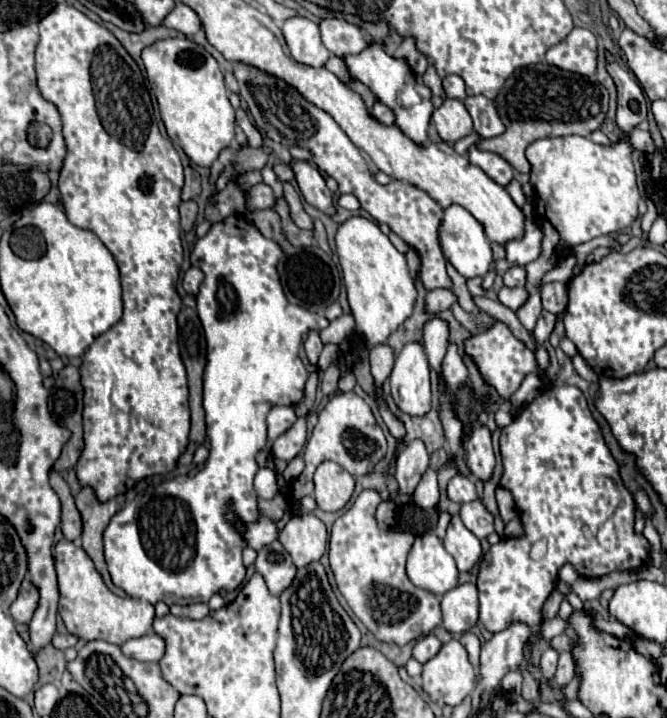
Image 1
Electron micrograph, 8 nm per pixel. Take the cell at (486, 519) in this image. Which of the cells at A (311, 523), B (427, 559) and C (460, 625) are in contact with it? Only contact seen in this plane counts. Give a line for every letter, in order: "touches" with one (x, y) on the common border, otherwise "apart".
A: apart
B: apart
C: apart

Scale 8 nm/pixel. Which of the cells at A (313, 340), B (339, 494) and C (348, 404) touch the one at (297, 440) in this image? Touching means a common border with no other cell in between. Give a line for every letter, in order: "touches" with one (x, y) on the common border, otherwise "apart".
A: apart
B: apart
C: touches (305, 442)

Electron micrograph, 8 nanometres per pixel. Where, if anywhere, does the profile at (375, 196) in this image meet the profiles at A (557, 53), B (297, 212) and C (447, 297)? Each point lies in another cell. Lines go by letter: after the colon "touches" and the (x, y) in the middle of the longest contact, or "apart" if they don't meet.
A: apart
B: apart
C: touches (439, 287)

